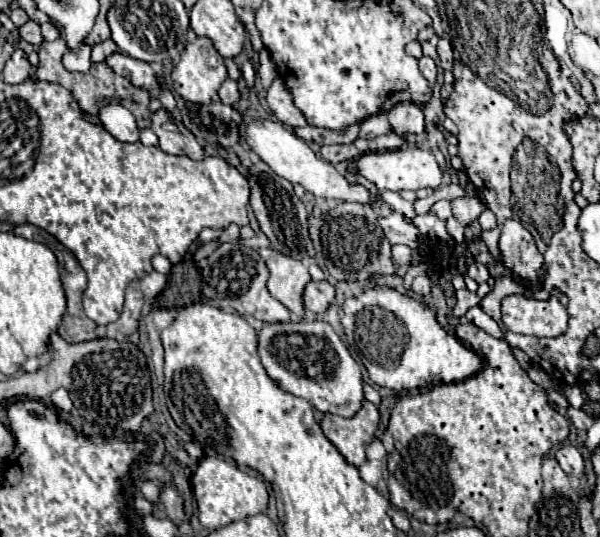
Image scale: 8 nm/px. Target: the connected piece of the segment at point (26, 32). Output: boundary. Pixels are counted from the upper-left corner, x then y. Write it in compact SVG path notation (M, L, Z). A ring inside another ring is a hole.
M28 21L20 27L20 37L28 43L32 43L34 47L38 47L44 39L42 39L42 33L40 33L40 25L34 23L34 21Z

